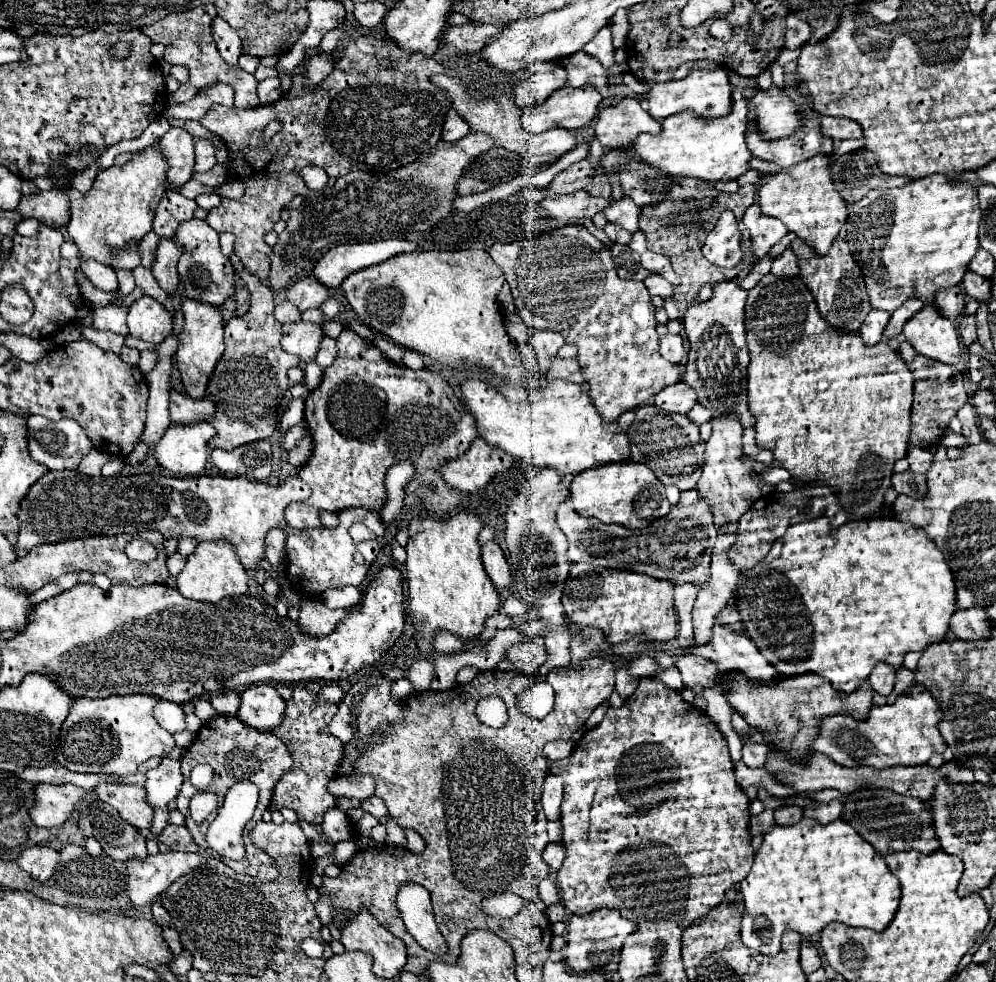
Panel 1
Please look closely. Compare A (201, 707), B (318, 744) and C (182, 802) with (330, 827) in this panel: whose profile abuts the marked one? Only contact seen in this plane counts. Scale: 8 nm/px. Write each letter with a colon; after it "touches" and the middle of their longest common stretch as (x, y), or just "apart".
A: apart
B: touches (326, 812)
C: apart

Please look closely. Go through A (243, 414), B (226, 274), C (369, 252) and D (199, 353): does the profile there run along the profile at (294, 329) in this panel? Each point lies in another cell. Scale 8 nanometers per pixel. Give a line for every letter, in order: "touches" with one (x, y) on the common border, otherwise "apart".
A: touches (285, 350)
B: apart
C: apart
D: apart

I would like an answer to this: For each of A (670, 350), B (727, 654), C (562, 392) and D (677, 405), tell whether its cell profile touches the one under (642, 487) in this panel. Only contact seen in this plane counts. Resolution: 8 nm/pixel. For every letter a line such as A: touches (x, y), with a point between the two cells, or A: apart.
A: apart
B: apart
C: touches (602, 464)
D: apart

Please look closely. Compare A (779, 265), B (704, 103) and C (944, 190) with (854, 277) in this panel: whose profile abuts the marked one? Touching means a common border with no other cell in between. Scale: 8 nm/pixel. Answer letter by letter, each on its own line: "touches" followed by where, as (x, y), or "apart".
A: touches (797, 259)
B: apart
C: touches (859, 268)

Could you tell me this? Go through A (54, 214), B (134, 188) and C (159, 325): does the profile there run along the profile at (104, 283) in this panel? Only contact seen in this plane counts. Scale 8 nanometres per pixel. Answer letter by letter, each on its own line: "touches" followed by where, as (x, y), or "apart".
A: apart
B: touches (97, 262)
C: apart

